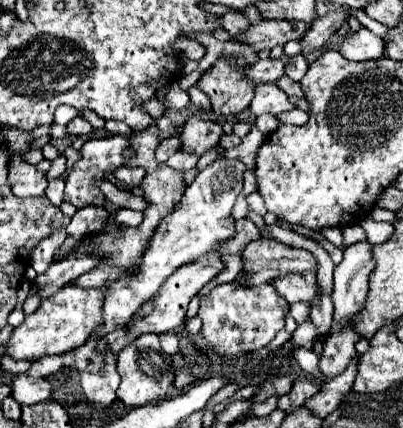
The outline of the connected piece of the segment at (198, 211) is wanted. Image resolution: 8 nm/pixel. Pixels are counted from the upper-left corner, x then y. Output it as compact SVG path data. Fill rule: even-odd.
M225 158L213 162L203 172L199 172L193 184L187 186L181 198L181 206L175 208L173 214L169 214L165 220L157 224L153 238L149 240L149 250L145 250L145 258L141 258L141 270L137 270L133 278L121 278L121 270L97 264L93 270L69 282L71 286L109 286L109 290L105 290L103 302L105 326L101 326L101 330L95 330L89 338L97 340L99 336L123 328L129 322L129 318L137 312L137 308L149 298L153 298L153 294L177 268L211 252L217 242L235 236L235 220L231 218L231 208L235 206L235 198L243 188L243 172L245 172L243 162Z

